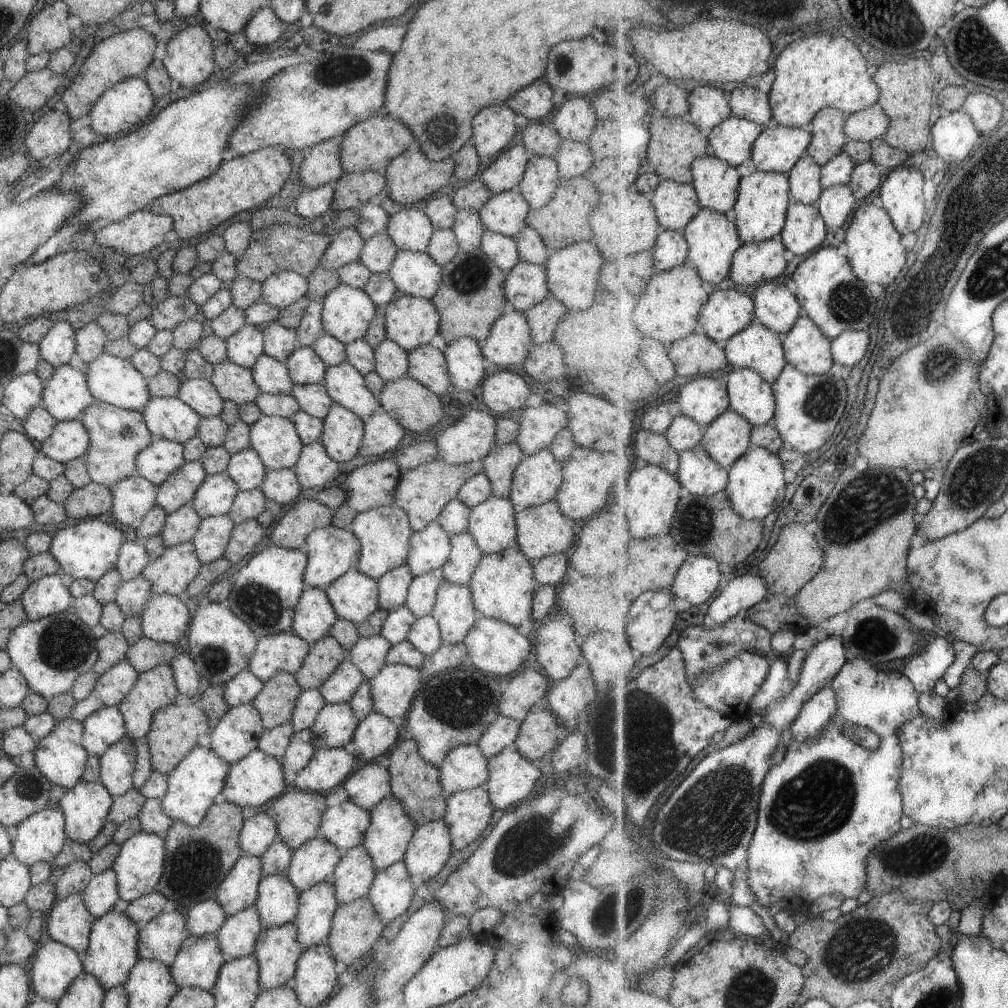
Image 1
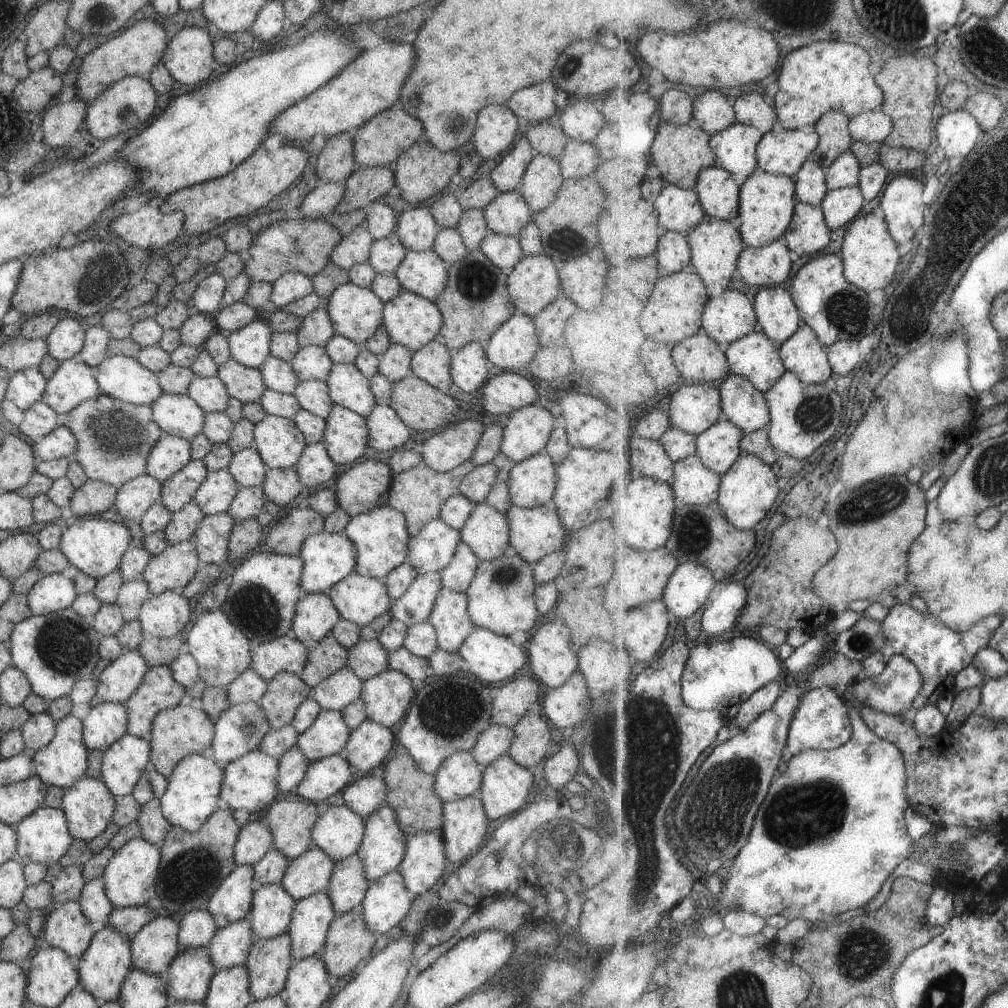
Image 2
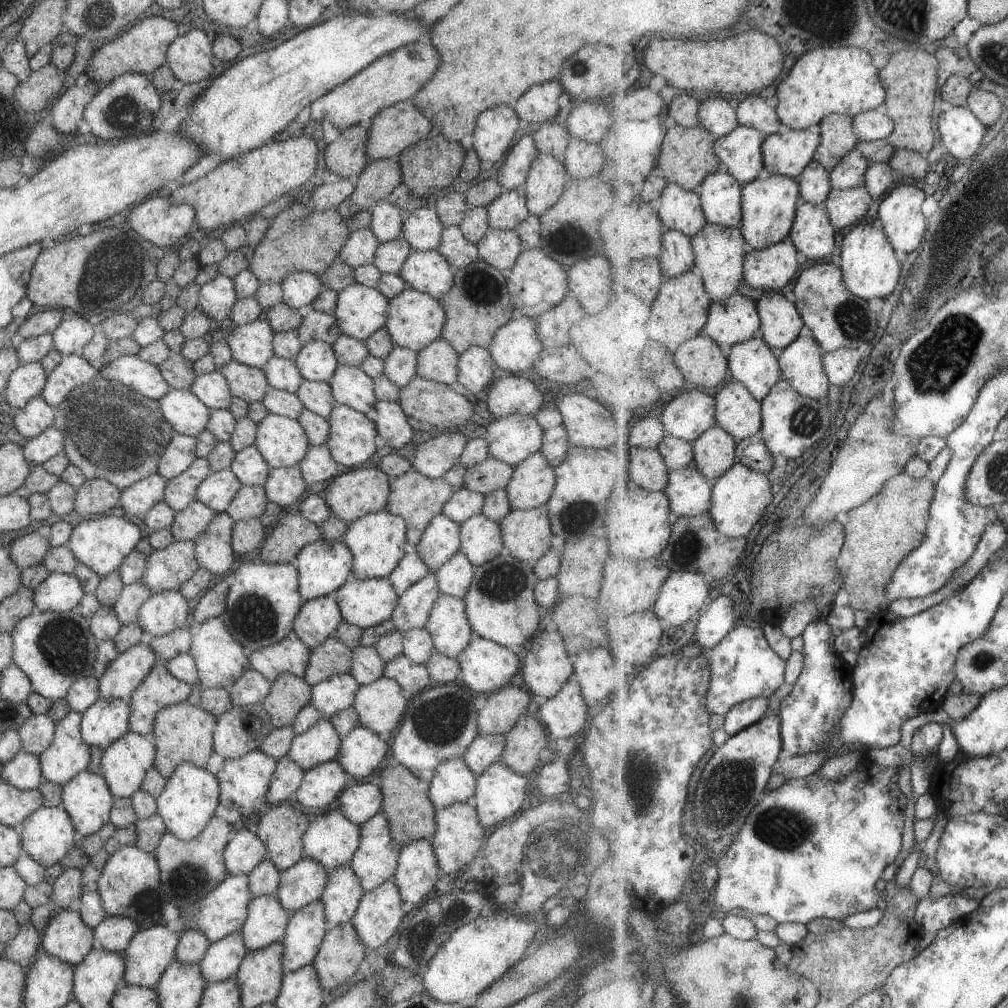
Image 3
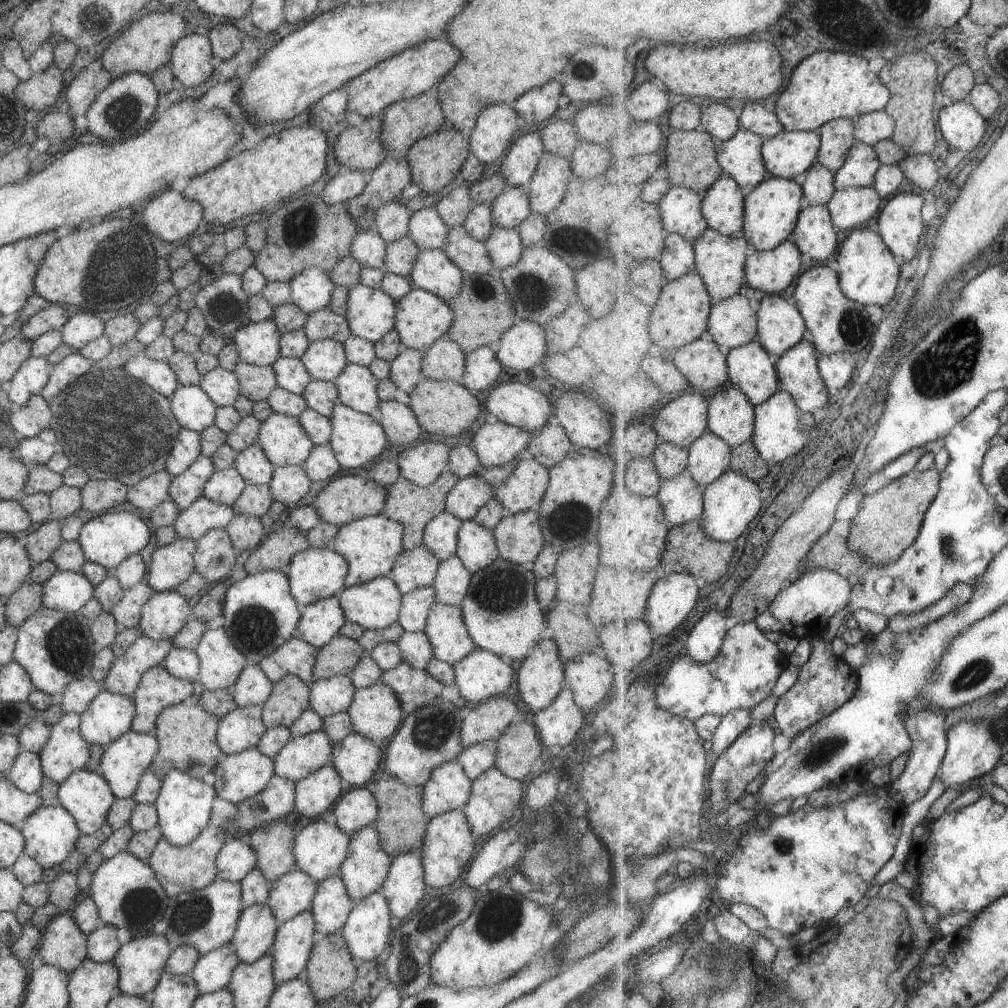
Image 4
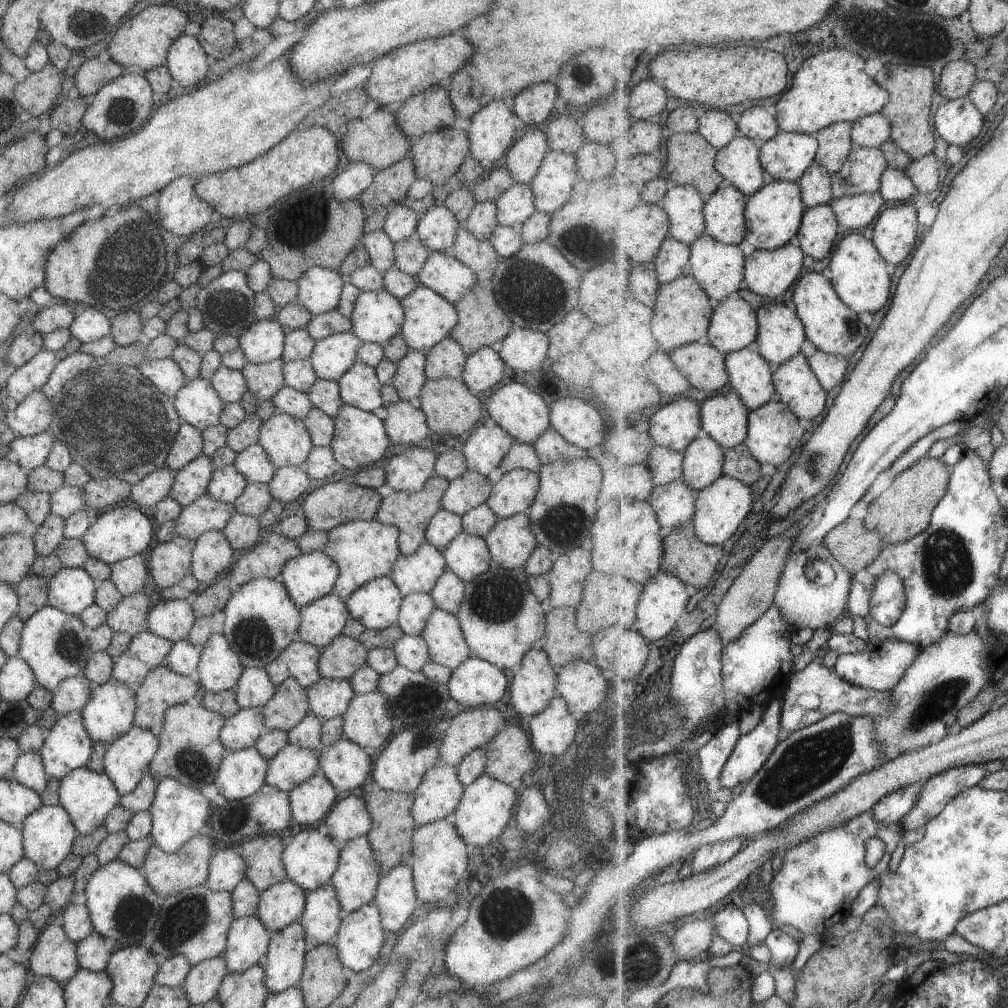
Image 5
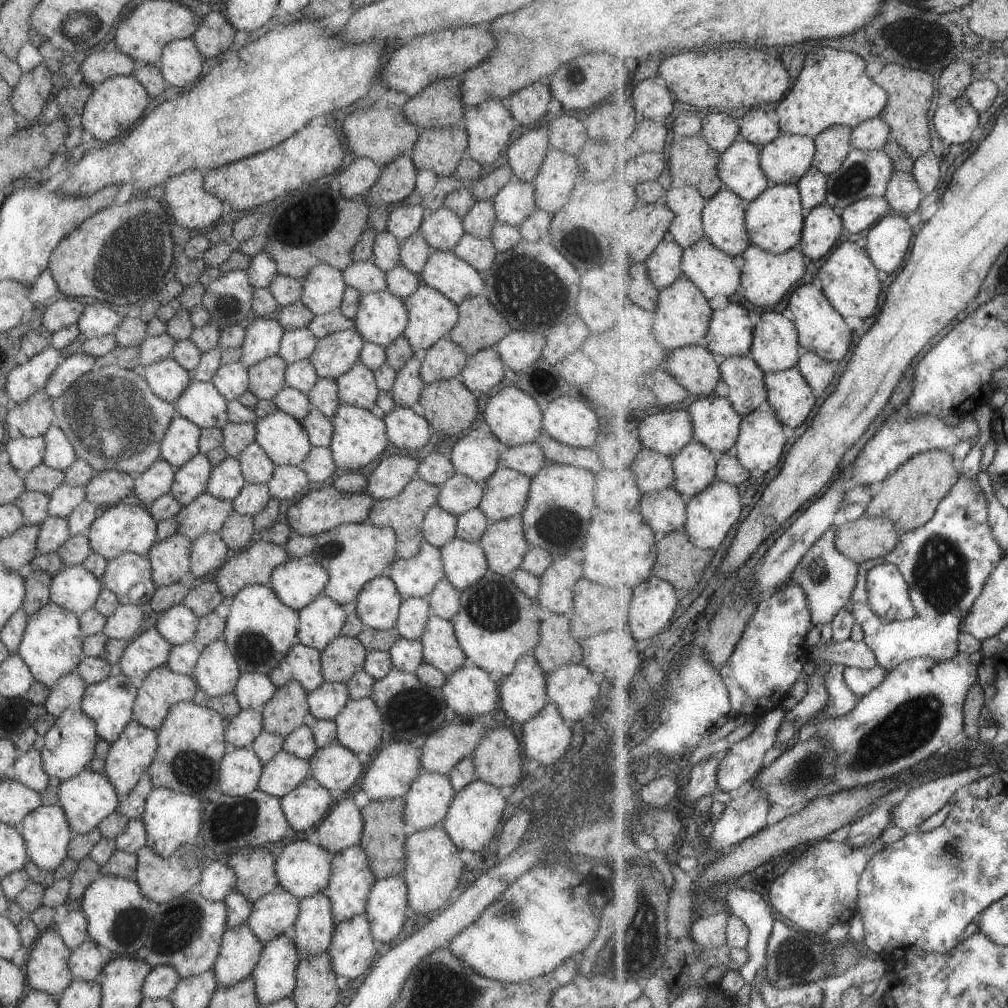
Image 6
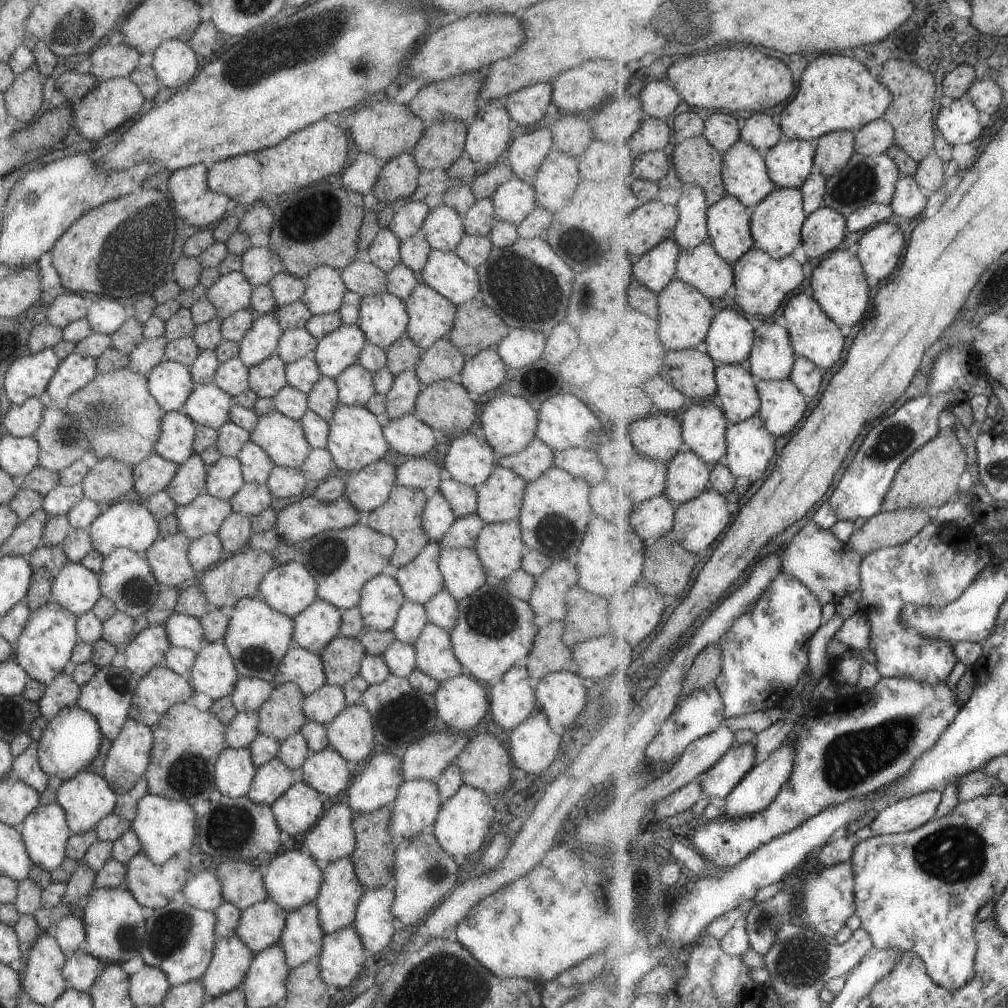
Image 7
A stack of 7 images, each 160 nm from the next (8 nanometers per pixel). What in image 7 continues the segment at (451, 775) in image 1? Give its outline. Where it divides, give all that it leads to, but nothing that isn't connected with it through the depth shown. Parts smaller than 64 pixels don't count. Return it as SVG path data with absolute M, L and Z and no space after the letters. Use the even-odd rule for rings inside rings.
M411 779L397 787L395 800L389 804L387 830L394 841L405 840L429 830L443 804L433 781Z

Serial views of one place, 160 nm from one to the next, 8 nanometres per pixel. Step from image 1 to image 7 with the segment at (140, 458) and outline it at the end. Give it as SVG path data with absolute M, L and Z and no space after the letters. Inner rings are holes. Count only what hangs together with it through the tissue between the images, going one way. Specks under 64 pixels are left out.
M167 411L161 418L153 452L180 465L193 454L195 427L196 423L179 411Z

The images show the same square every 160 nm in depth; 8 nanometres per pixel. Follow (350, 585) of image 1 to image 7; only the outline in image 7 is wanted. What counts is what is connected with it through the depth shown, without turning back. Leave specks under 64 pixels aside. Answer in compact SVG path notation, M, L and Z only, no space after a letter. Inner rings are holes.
M379 573L365 581L356 607L365 627L386 631L390 630L398 608L404 601L395 579Z

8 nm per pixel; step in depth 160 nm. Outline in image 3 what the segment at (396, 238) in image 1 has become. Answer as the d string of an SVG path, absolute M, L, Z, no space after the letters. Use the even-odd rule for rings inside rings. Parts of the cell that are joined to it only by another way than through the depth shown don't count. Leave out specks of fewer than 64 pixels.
M419 207L413 209L402 222L400 236L411 250L430 251L439 244L443 229L433 207Z

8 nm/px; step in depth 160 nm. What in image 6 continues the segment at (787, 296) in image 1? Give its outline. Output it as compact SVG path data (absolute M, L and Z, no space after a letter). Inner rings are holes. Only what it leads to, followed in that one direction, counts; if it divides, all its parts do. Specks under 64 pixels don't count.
M773 309L767 310L761 314L754 334L749 355L765 372L797 367L802 347L794 322Z

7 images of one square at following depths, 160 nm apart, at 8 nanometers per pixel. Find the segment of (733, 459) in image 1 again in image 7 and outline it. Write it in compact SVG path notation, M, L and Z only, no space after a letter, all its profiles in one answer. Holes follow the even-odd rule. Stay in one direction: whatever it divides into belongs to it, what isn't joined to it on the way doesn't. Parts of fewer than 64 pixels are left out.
M690 448L668 462L667 495L678 507L712 488L712 466Z

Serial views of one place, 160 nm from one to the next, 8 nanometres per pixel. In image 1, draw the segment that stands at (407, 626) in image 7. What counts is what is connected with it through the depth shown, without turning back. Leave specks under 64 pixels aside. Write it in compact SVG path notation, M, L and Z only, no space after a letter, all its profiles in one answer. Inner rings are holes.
M435 567L413 577L403 601L406 610L416 617L429 615L436 597L437 587L442 580L441 567Z

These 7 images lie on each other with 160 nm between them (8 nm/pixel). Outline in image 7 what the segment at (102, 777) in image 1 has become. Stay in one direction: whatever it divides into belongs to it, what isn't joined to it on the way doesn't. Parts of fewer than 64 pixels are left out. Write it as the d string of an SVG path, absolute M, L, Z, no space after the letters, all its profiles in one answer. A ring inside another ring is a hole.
M127 717L117 736L110 741L100 772L100 775L105 779L109 788L113 789L113 792L118 795L125 794L143 776L149 764L151 747L151 728Z

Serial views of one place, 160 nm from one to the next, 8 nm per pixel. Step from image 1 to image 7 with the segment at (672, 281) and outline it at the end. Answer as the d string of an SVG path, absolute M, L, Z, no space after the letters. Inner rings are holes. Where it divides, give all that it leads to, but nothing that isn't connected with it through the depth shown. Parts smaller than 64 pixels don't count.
M676 278L658 294L660 322L658 335L667 350L682 351L685 349L703 348L703 342L708 338L713 319L716 318L718 307L700 290L684 280Z

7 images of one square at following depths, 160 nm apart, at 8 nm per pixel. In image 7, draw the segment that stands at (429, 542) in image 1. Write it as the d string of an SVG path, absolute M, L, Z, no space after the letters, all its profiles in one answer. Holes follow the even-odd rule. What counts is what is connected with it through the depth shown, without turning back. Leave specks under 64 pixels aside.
M439 490L428 497L420 514L423 532L432 543L438 543L441 540L455 519L455 515Z

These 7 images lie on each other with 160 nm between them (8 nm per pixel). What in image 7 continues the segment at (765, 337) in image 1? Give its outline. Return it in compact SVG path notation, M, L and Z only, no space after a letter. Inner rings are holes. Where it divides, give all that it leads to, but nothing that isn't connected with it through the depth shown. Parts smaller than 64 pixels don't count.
M719 364L716 371L718 396L731 424L740 423L759 414L762 398L757 378L747 364Z

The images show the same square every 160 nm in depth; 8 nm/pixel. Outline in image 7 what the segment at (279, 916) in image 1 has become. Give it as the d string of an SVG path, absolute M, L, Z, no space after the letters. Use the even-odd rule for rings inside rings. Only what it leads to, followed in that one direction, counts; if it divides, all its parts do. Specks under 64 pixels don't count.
M234 932L218 939L212 948L212 957L207 968L198 978L207 999L237 989L253 955Z

